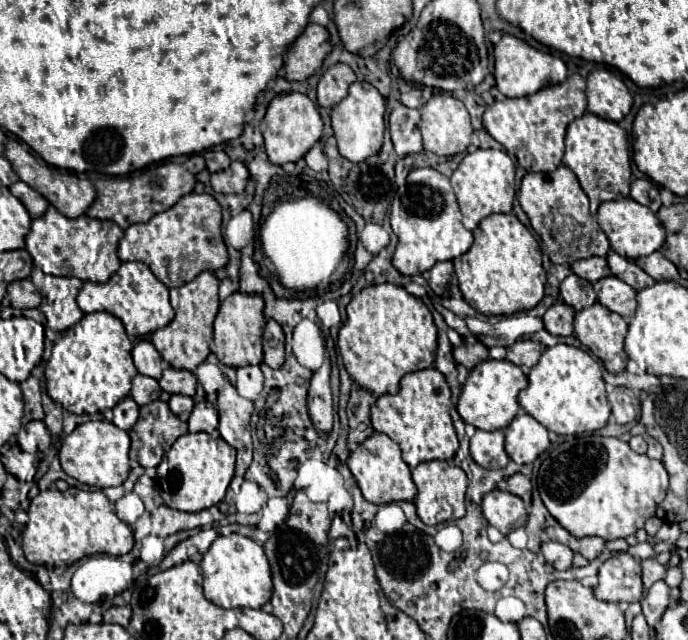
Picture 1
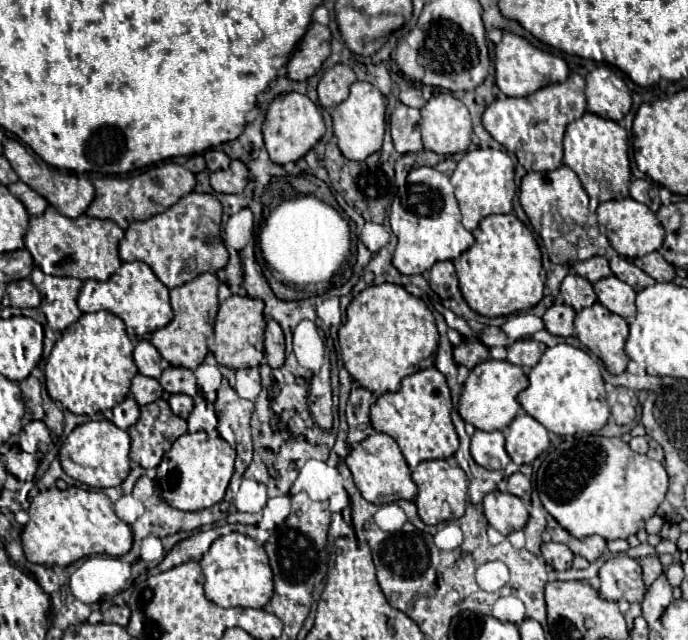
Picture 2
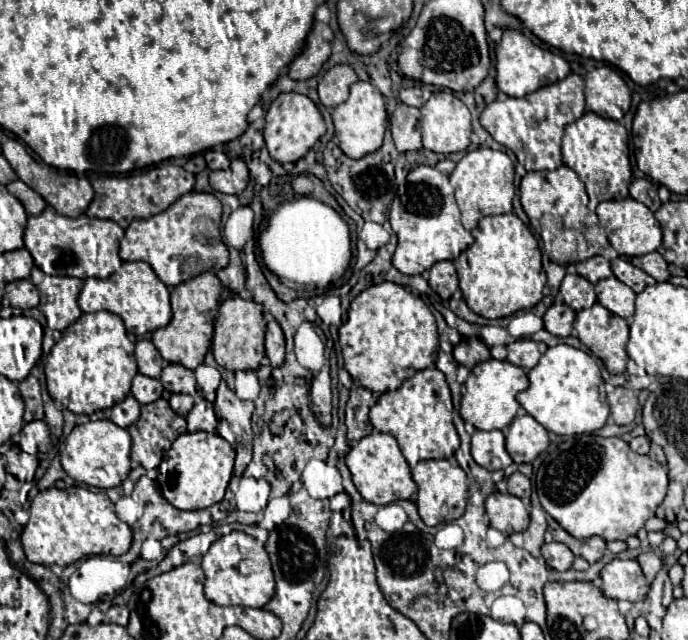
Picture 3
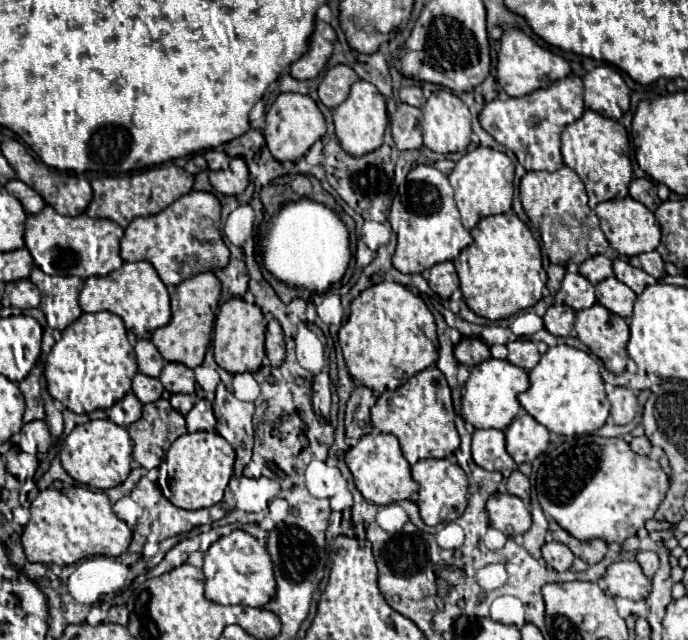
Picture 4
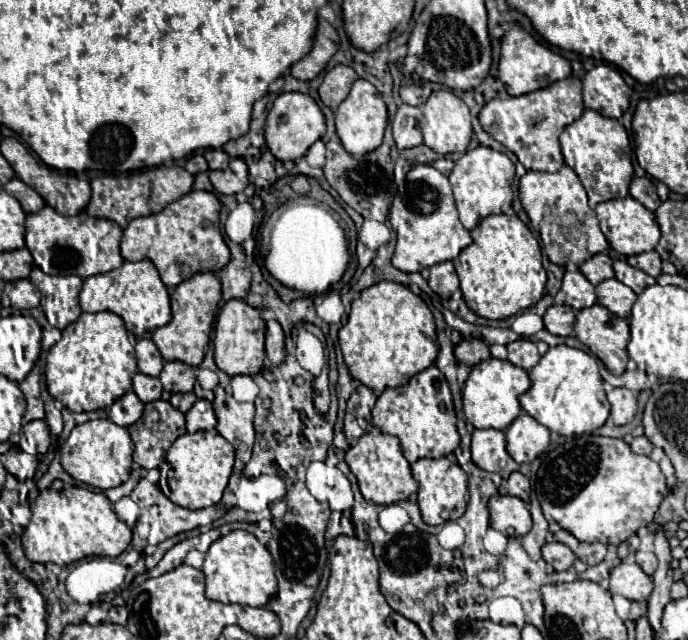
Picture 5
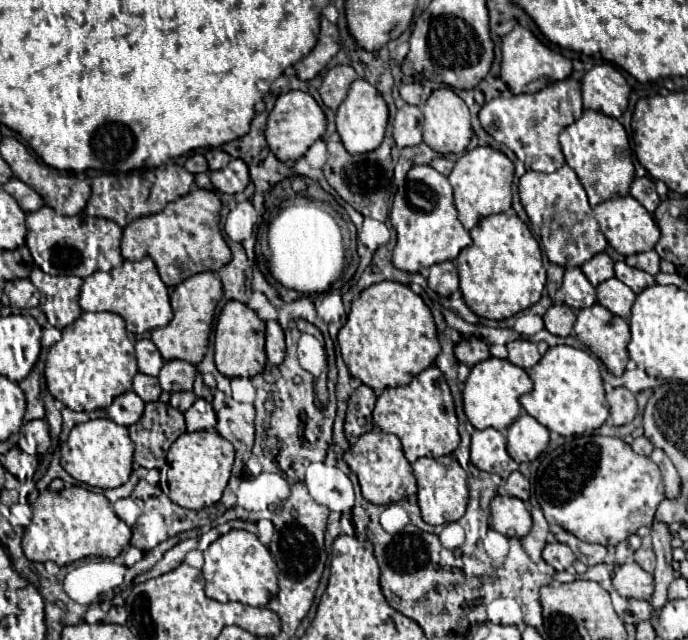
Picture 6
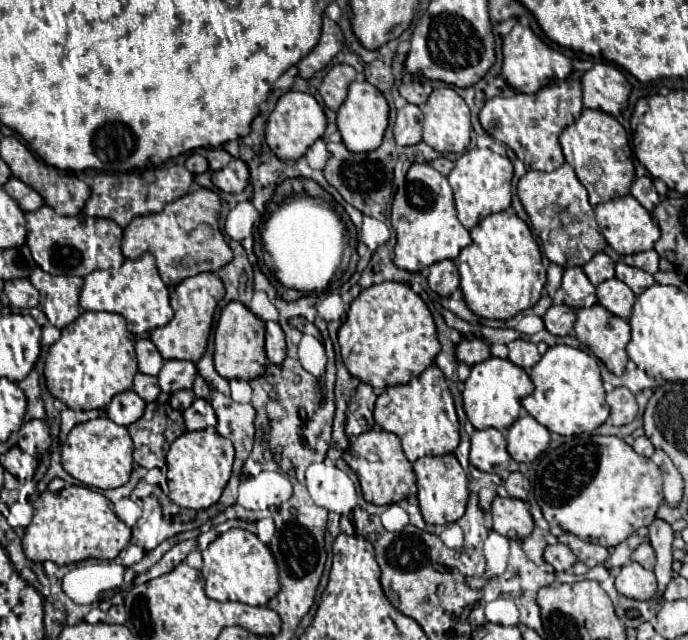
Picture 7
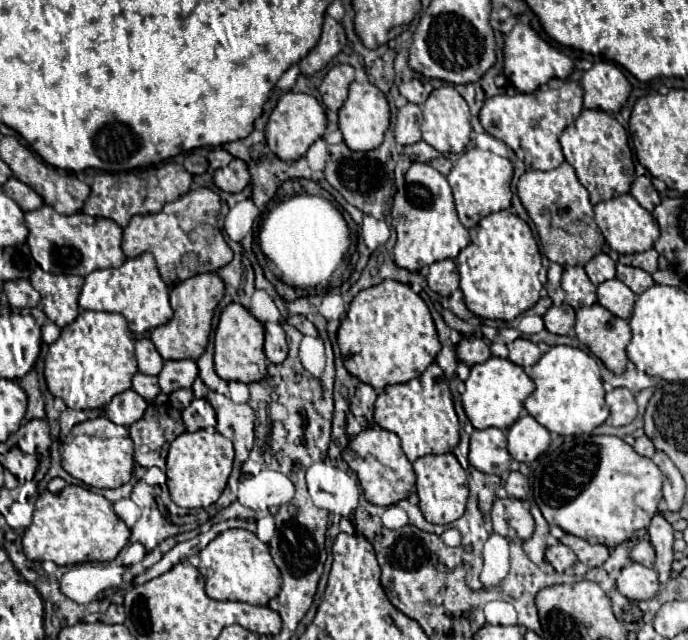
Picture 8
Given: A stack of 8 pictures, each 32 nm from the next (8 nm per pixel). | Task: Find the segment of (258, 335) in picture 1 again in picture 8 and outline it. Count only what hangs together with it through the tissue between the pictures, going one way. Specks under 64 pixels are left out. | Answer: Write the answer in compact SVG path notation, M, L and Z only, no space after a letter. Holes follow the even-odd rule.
M228 304L222 314L220 314L220 322L216 328L216 336L214 336L214 366L216 366L216 374L230 382L230 380L238 380L238 382L256 382L262 380L266 376L266 354L264 354L264 326L258 318L254 318L242 304Z

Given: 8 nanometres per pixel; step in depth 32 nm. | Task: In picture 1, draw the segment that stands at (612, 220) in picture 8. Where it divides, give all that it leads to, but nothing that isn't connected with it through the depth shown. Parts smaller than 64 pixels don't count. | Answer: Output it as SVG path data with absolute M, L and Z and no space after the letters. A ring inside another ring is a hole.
M620 198L620 200L610 200L610 202L600 204L596 220L598 220L600 228L604 230L604 234L608 236L612 250L624 258L634 260L640 256L648 256L648 254L660 250L666 240L666 232L664 232L664 226L660 224L658 216L650 208L634 202L632 198Z

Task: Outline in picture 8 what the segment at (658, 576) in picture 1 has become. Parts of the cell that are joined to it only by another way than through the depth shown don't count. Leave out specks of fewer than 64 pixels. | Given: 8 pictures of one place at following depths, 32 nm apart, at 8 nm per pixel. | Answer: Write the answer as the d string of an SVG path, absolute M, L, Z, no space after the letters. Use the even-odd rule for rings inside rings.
M640 540L640 542L634 546L630 558L632 558L634 562L646 566L646 568L652 568L652 566L654 566L654 552L652 552L652 544L648 544L648 540Z

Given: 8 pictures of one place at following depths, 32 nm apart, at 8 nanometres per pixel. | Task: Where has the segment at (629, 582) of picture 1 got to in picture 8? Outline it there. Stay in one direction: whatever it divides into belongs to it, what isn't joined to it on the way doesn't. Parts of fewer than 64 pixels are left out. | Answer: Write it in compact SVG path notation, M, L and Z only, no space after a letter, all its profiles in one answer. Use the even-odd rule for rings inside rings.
M638 562L624 566L616 580L616 590L630 600L650 600L658 594L658 588L660 584L656 570L646 568Z

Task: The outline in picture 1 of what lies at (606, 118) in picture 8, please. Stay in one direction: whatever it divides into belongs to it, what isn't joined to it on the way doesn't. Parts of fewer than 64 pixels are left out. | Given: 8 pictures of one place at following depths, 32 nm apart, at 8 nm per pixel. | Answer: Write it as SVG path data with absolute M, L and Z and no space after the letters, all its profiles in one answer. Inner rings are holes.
M590 112L576 118L566 130L566 152L562 164L576 174L582 190L590 198L592 214L596 214L602 202L628 196L630 176L632 176L630 156L628 156L628 136L626 130L620 128L616 122L600 120Z

